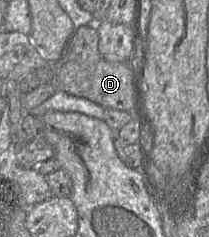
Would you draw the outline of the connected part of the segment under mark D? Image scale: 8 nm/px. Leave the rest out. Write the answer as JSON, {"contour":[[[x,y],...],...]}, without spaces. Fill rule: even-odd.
{"contour":[[[83,25],[75,29],[64,53],[52,64],[53,78],[50,82],[56,90],[76,97],[86,98],[103,108],[132,112],[132,74],[127,63],[110,62],[98,50],[99,34],[95,25]]]}

